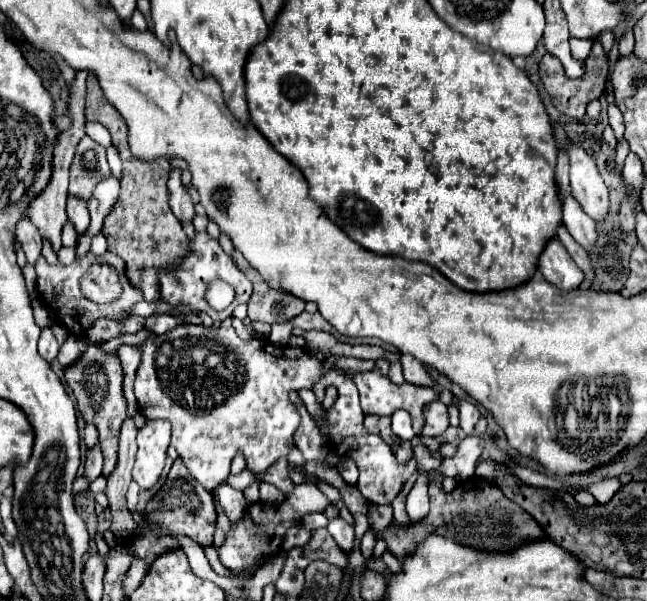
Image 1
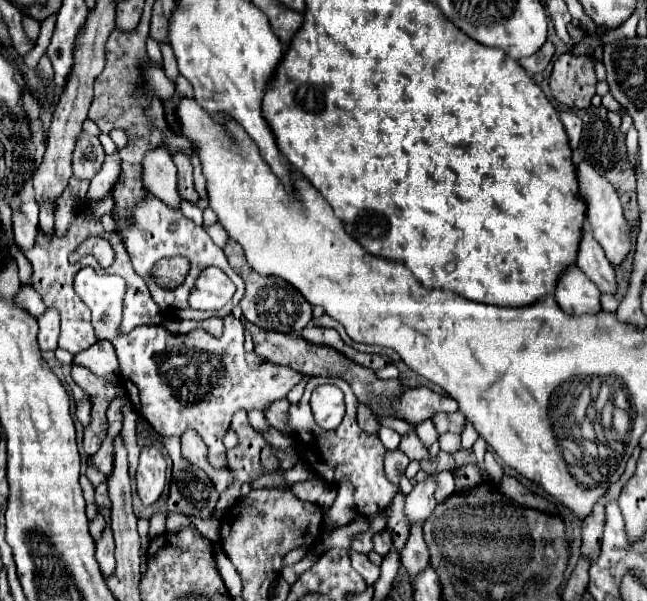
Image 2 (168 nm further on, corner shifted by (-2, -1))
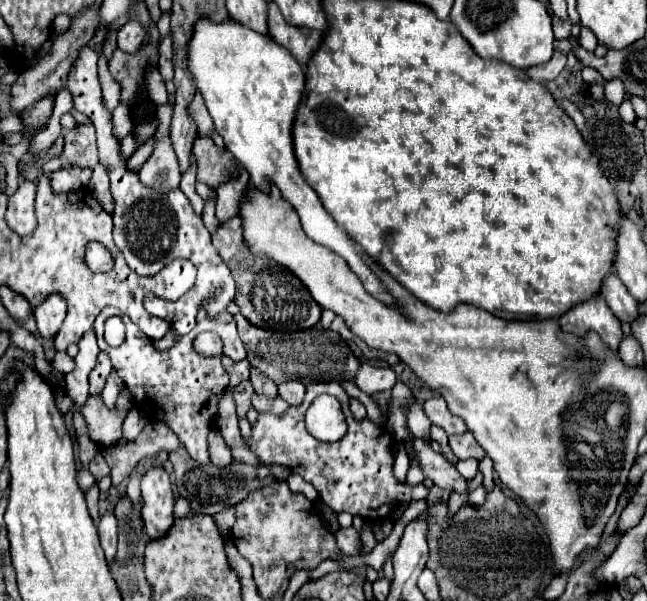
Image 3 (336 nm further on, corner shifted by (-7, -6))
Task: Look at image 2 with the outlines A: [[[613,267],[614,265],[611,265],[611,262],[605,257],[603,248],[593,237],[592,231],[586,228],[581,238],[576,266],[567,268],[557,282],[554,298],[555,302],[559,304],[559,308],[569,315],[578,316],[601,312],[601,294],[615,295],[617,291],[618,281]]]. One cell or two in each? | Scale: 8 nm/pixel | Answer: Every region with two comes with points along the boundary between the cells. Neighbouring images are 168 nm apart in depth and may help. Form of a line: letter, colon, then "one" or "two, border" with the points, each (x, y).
A: two, border (576, 265), (589, 279), (601, 293)

